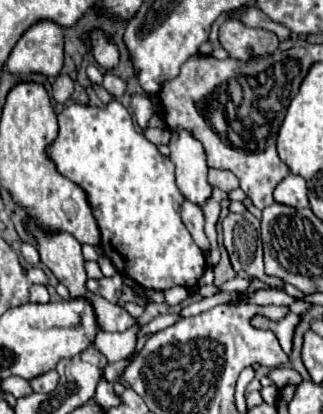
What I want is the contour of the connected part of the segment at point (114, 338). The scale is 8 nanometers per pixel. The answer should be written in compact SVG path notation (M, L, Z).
M137 325L127 329L125 333L107 333L107 331L99 331L99 335L95 337L95 347L107 357L109 363L115 363L123 357L129 357L135 349L135 341L137 341Z

